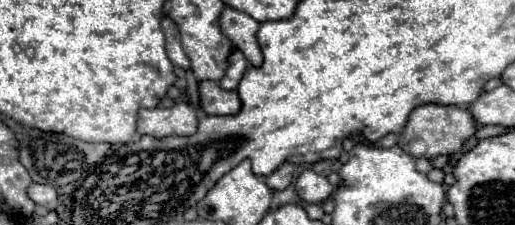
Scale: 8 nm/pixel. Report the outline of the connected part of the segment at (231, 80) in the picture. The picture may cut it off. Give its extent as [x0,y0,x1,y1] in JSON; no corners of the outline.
[219,49,249,91]

